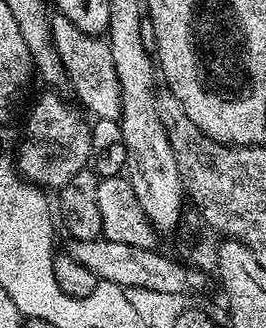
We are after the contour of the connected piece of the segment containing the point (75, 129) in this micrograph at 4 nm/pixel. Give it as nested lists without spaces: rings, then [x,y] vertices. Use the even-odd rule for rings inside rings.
[[[46,93],[50,94],[40,95],[38,103],[31,108],[30,115],[26,118],[26,131],[22,138],[20,134],[20,141],[16,146],[16,165],[29,181],[39,187],[61,188],[68,184],[68,180],[72,180],[72,176],[87,169],[90,162],[91,123],[79,113],[73,101],[65,102],[58,95],[61,93]]]

